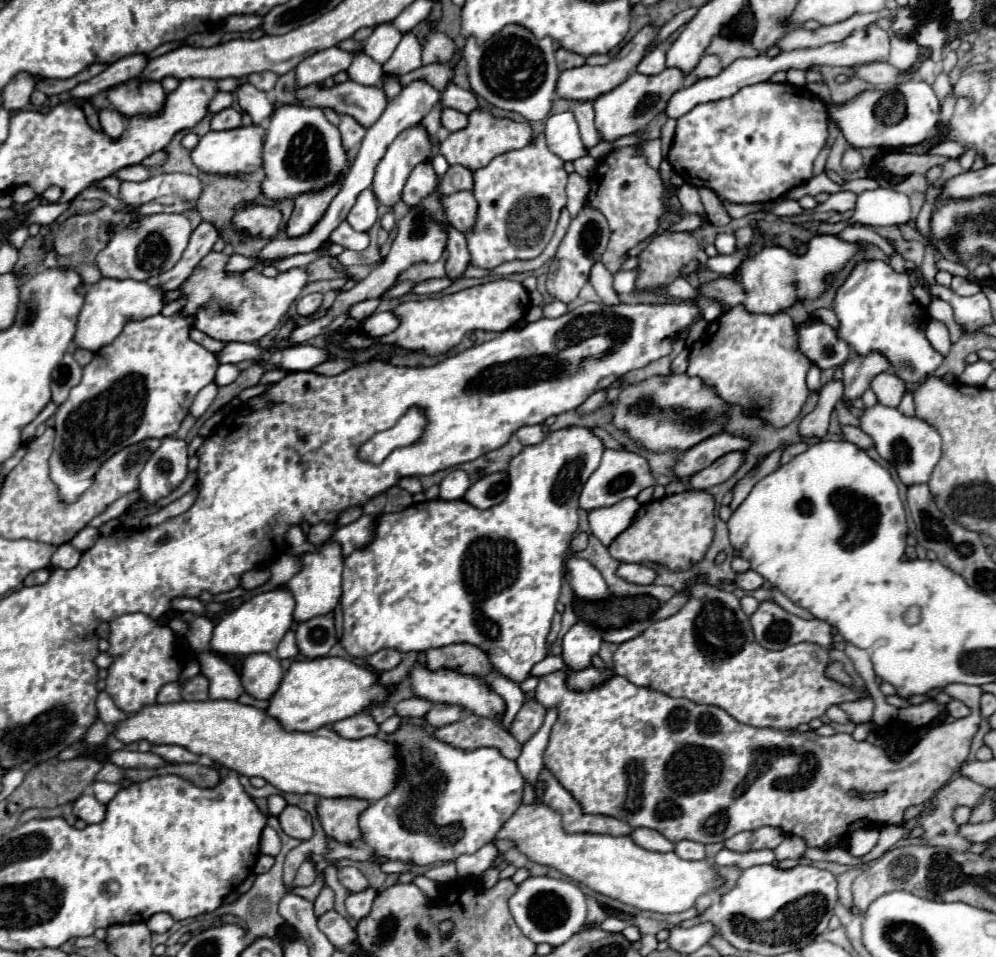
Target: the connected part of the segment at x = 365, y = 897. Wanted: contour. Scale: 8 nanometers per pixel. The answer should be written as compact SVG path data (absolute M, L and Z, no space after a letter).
M367 889L363 893L351 893L345 901L345 907L347 907L351 919L355 919L359 923L363 917L367 917L369 911L371 911L375 895L377 895L375 889Z

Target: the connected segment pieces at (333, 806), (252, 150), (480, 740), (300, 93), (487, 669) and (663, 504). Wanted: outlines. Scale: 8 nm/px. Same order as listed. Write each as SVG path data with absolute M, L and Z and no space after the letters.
M319 799L317 811L327 837L353 845L361 839L359 815L369 807L365 799Z
M255 123L227 131L209 131L191 151L191 159L199 171L209 175L219 175L219 177L235 177L241 173L251 175L263 167L263 139L265 131L261 125Z
M467 715L461 721L439 727L433 735L435 739L463 751L495 747L499 749L499 753L503 753L503 757L511 761L517 761L517 757L521 755L521 743L517 743L509 731L505 731L499 723L477 715Z
M351 79L345 83L337 83L331 89L319 83L297 87L295 97L301 105L333 109L339 115L351 115L363 127L371 127L383 113L387 105L387 97L383 89L365 87Z
M457 643L457 645L427 649L425 661L427 661L429 669L451 667L455 671L479 675L479 677L487 677L489 673L493 673L493 667L491 667L487 655L471 643Z
M693 491L693 495L679 493L641 505L637 519L625 529L611 545L609 551L623 563L663 563L671 569L687 569L691 563L701 561L709 543L713 541L713 497L705 491Z

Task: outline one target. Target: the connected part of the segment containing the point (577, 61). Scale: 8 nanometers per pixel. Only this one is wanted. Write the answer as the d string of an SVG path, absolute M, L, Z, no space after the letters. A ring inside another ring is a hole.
M559 49L557 51L557 65L559 65L559 71L565 71L565 69L585 65L585 59L581 55L577 55L577 53L567 51L567 49Z

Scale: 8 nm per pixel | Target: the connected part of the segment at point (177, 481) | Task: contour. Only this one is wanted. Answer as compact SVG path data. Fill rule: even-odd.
M165 437L163 445L151 455L139 473L139 499L147 505L157 505L159 499L173 493L187 477L187 443L175 437Z

